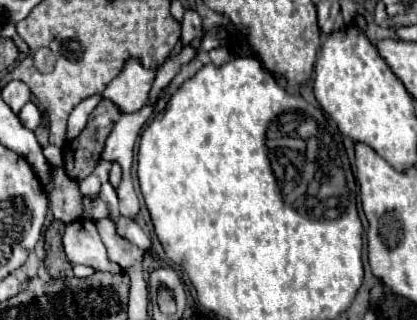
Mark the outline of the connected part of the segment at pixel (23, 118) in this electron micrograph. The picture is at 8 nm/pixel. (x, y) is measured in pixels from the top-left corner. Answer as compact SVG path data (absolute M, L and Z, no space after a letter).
M28 102L22 108L22 112L18 114L18 118L20 118L20 122L24 126L28 126L28 130L36 130L38 124L40 124L40 110L38 110L38 106L34 102Z

